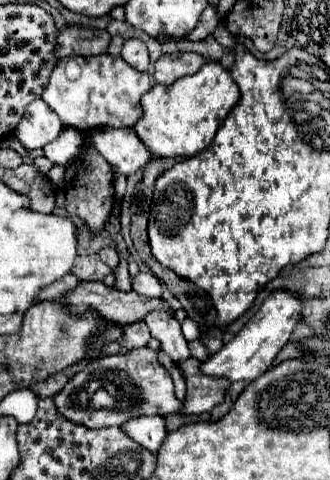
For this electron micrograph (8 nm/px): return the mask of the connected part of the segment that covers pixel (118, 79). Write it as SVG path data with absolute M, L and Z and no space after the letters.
M101 53L95 57L70 56L65 67L65 57L51 73L49 85L43 91L43 101L59 115L65 127L87 131L101 125L133 127L141 117L139 99L153 87L151 77L145 71L137 71L121 57Z

